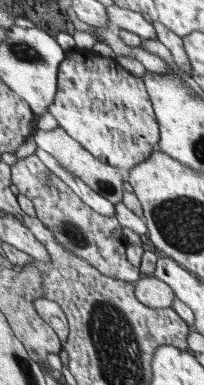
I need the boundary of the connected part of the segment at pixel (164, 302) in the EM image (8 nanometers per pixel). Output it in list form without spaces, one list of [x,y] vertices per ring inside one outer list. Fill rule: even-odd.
[[[144,275],[142,280],[135,283],[134,295],[142,303],[152,308],[171,308],[177,298],[174,289],[154,275]]]

